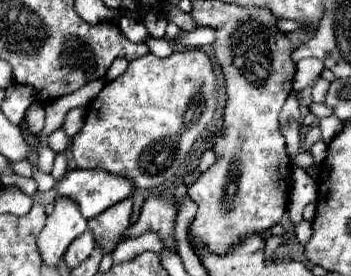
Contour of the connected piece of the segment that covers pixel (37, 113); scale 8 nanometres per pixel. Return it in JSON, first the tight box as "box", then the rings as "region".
{"box":[26,104,45,132],"region":[[[33,104],[26,112],[26,123],[31,132],[41,132],[43,130],[43,122],[45,122],[45,112],[41,104]]]}

